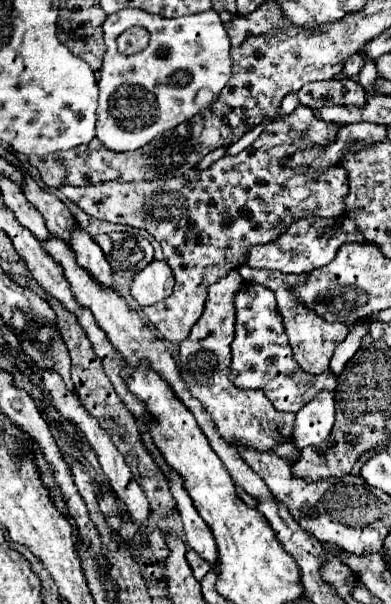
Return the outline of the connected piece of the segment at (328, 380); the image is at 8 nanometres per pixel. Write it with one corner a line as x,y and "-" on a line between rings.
235,295
235,330
237,330
237,320
239,320
239,336
234,336
231,348
232,362
229,372
229,380
237,388
253,388
253,390
263,390
265,396
271,400
271,404
277,410
283,412
297,412
301,406
311,402
321,390
333,392
337,386
335,374
329,370
325,374
309,374
299,364
295,364
289,338
283,328
283,318
279,312
239,312
237,316
237,296

